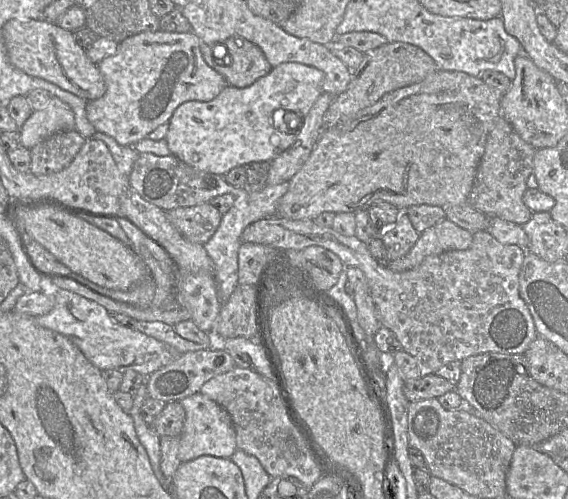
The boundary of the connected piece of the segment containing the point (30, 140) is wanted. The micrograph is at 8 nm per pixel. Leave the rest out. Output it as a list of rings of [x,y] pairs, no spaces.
[[[51,97],[45,108],[31,113],[20,131],[20,145],[31,149],[51,135],[75,129],[74,113],[69,105]]]

